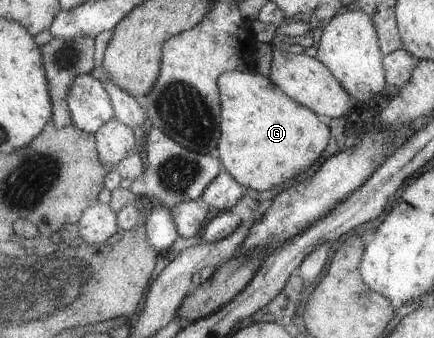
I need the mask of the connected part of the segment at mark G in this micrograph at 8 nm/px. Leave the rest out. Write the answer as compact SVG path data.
M256 70L227 71L218 78L218 85L222 94L222 137L217 148L217 158L239 184L259 192L281 186L293 178L299 178L326 152L331 140L330 125L321 122L310 107L285 94L269 76L266 78Z

